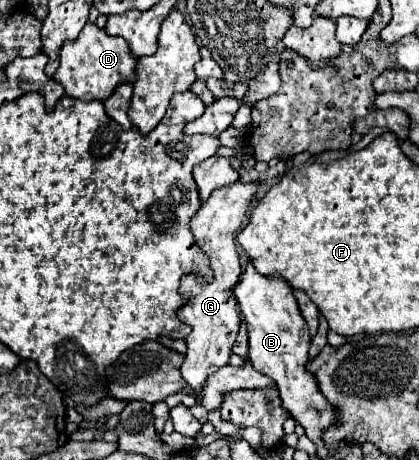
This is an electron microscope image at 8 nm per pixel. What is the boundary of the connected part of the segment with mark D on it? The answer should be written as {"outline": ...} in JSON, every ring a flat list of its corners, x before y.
{"outline":[[88,23,76,41,66,41,60,49,60,67,54,79,64,87,66,95,82,101,104,101,118,83,134,81,136,59,128,49,128,43,122,37,112,37,96,23]]}

